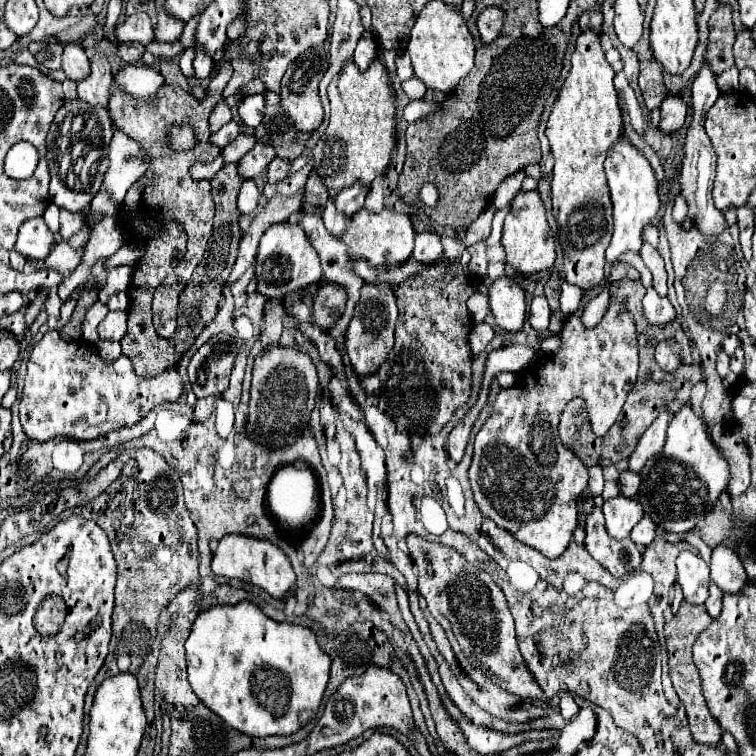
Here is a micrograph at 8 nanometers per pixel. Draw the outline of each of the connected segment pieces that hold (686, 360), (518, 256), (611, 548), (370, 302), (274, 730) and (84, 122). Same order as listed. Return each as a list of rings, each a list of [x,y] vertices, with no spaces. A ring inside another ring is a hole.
[[[622,278],[618,282],[614,282],[610,286],[610,298],[614,298],[616,302],[622,302],[626,306],[626,310],[630,310],[634,314],[636,326],[638,326],[638,334],[640,334],[640,370],[638,370],[638,380],[634,384],[634,388],[628,394],[628,400],[622,408],[622,414],[618,416],[618,422],[614,422],[614,426],[602,436],[596,438],[594,432],[590,430],[590,424],[586,420],[586,404],[580,398],[574,398],[572,402],[566,404],[562,418],[560,418],[560,438],[562,444],[568,446],[570,450],[574,450],[582,462],[586,466],[608,466],[608,464],[616,464],[622,458],[628,458],[634,450],[634,446],[638,444],[640,434],[656,420],[656,416],[668,408],[670,412],[678,412],[682,402],[690,400],[690,390],[696,382],[702,380],[702,370],[698,360],[694,358],[690,340],[686,336],[686,332],[682,330],[682,324],[678,320],[672,320],[670,324],[666,324],[664,328],[660,326],[652,326],[642,312],[642,298],[644,298],[644,286],[640,280],[630,280],[630,278]],[[662,338],[676,338],[682,344],[682,366],[676,372],[664,372],[656,358],[654,358],[654,344],[660,342]]]
[[[520,190],[514,196],[514,200],[510,204],[510,212],[504,220],[502,244],[506,248],[506,262],[520,274],[532,274],[532,272],[552,268],[554,258],[556,258],[554,234],[546,222],[544,202],[542,202],[538,190]]]
[[[594,506],[594,510],[586,518],[584,528],[586,528],[586,538],[584,538],[586,550],[612,576],[624,578],[624,576],[640,570],[640,562],[642,562],[640,548],[630,538],[616,540],[616,538],[608,536],[608,532],[604,528],[602,508]]]
[[[386,282],[364,284],[360,290],[360,300],[354,306],[354,316],[346,330],[346,354],[358,376],[374,374],[378,370],[378,364],[382,364],[382,358],[386,358],[386,354],[392,350],[396,318],[398,318],[398,308],[390,284]]]
[[[242,600],[234,606],[210,606],[208,610],[202,610],[186,640],[186,658],[188,680],[198,698],[228,726],[248,736],[288,736],[300,730],[302,724],[298,714],[302,710],[318,710],[330,672],[330,656],[320,648],[312,628],[276,622],[250,600]]]
[[[64,100],[46,134],[46,160],[50,166],[50,200],[72,212],[84,212],[102,186],[108,170],[108,146],[112,140],[112,118],[108,108],[88,102]]]

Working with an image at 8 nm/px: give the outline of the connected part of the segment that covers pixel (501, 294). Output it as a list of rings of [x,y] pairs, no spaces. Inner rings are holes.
[[[510,276],[494,280],[488,286],[488,300],[496,322],[504,330],[508,332],[520,330],[520,326],[526,320],[526,302],[524,302],[524,290],[520,288],[518,280]]]

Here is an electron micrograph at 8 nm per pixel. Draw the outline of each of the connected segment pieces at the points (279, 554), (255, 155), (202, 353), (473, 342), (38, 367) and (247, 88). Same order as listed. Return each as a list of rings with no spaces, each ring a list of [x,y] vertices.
[[[226,534],[220,540],[212,558],[212,572],[226,578],[252,582],[264,588],[272,598],[284,598],[290,592],[290,588],[296,584],[296,574],[292,570],[288,556],[282,552],[282,548],[278,548],[268,540],[252,538],[246,534]]]
[[[256,144],[240,162],[238,162],[238,176],[240,178],[254,178],[256,174],[266,170],[266,162],[270,162],[270,158],[276,158],[274,148],[266,146],[266,144]]]
[[[220,332],[202,344],[188,364],[188,378],[194,394],[198,398],[220,396],[228,388],[234,358],[236,344],[226,332]]]
[[[482,322],[482,324],[474,324],[472,326],[472,332],[468,336],[468,344],[470,344],[472,352],[478,354],[478,352],[482,352],[490,344],[492,338],[494,338],[492,326],[488,326],[486,322]]]
[[[52,330],[30,352],[20,400],[20,422],[24,434],[38,442],[56,436],[94,440],[110,430],[140,422],[154,406],[176,402],[182,394],[184,382],[176,366],[154,378],[142,378],[134,372],[128,356],[122,354],[114,362],[106,362],[98,354],[96,344],[64,340],[58,330]]]
[[[254,78],[254,80],[246,82],[240,88],[240,94],[244,94],[244,96],[248,96],[248,94],[264,94],[264,92],[266,92],[266,86],[264,86],[264,82],[260,78]]]

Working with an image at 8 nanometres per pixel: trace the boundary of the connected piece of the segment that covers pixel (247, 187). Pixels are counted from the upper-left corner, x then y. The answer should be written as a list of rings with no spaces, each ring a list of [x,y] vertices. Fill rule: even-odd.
[[[254,180],[242,182],[242,190],[240,190],[238,200],[236,200],[236,202],[238,202],[238,210],[240,210],[242,214],[250,214],[250,212],[256,208],[258,198],[260,198],[260,190],[258,190],[258,186],[254,184]]]

